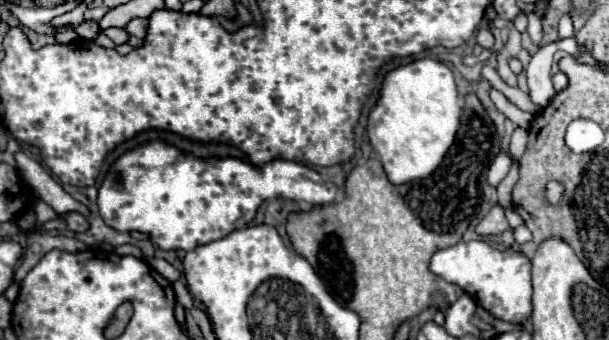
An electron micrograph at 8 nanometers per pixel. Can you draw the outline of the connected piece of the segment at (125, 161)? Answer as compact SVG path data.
M149 142L135 150L125 152L115 160L111 170L107 172L101 188L99 188L99 214L107 226L119 232L147 232L151 240L161 250L193 250L195 246L219 240L229 232L243 228L249 224L257 212L257 208L265 200L285 198L293 202L307 202L309 206L333 204L337 198L339 186L331 180L323 182L323 176L303 164L289 160L273 160L261 166L253 166L251 162L225 158L225 160L199 160L189 154L179 152L163 142Z

